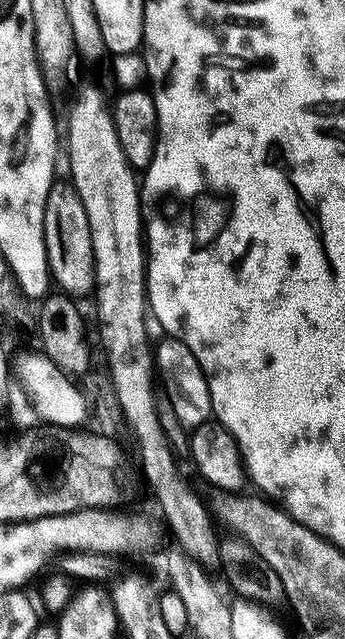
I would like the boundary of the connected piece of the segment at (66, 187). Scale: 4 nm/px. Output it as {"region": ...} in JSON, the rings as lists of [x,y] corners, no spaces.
{"region":[[[53,180],[50,195],[46,195],[44,208],[44,238],[46,239],[46,259],[48,272],[53,282],[65,294],[77,295],[83,289],[91,290],[96,280],[96,264],[90,239],[90,219],[86,219],[86,207],[82,207],[82,199],[78,199],[78,191],[71,180]]]}

